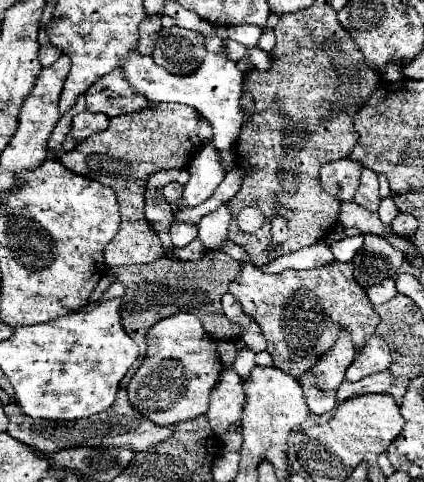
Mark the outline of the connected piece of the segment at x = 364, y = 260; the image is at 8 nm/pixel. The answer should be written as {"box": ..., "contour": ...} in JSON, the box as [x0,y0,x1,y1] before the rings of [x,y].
{"box":[353,235,405,287],"contour":[[[365,235],[363,247],[357,251],[357,257],[353,257],[355,281],[361,287],[375,285],[387,277],[393,277],[403,261],[405,255],[397,247],[377,235]]]}

